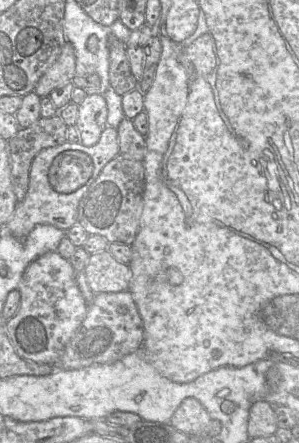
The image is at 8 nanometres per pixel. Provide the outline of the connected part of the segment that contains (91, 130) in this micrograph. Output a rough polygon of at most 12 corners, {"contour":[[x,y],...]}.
{"contour":[[101,94],[79,104],[75,126],[80,143],[95,145],[107,126]]}

